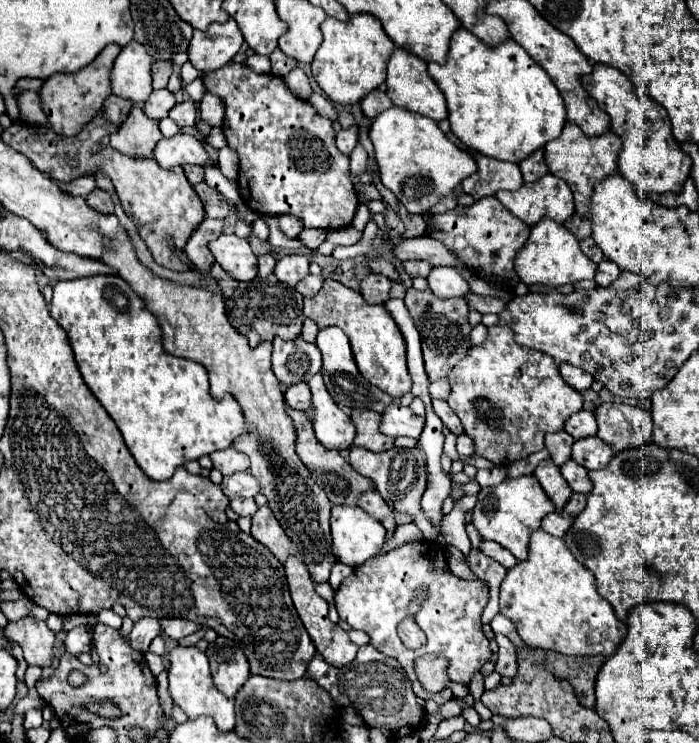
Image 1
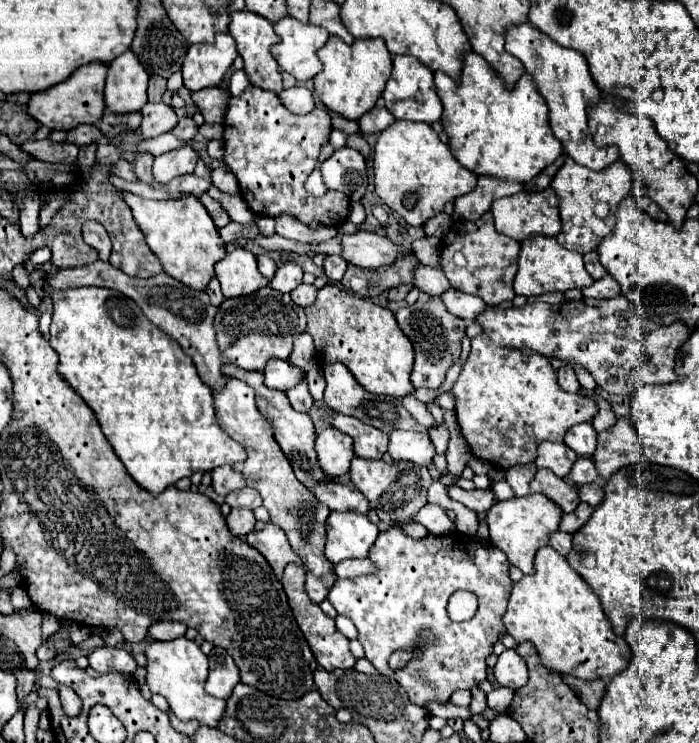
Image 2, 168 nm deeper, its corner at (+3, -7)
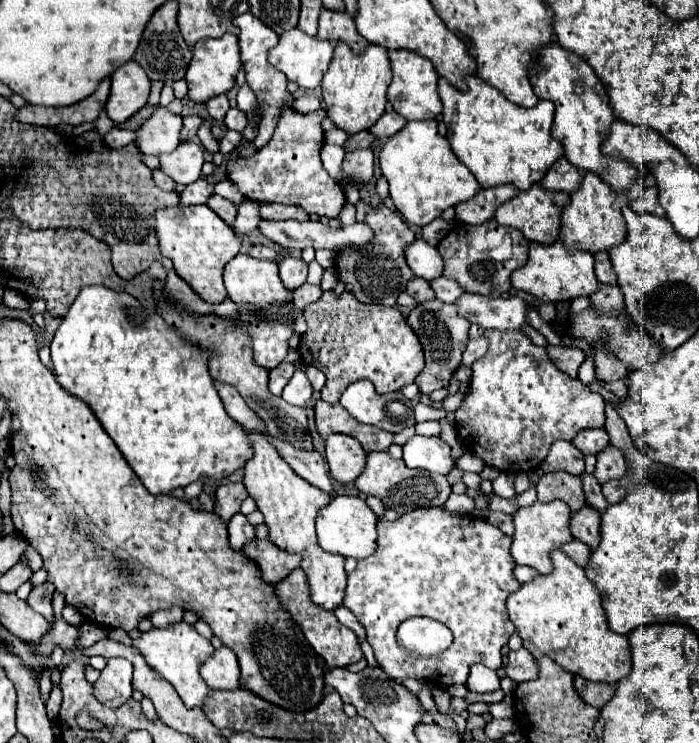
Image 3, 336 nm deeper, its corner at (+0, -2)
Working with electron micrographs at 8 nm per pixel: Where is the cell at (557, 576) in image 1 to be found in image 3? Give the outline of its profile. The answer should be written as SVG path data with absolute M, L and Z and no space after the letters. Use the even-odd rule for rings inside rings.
M561 549L551 551L553 571L549 575L537 575L533 581L523 583L519 591L509 595L507 599L507 611L509 619L515 625L517 633L523 639L523 647L535 657L551 657L559 667L573 675L581 675L589 681L607 681L617 683L627 673L631 673L631 645L629 639L623 635L617 635L609 629L605 611L601 607L601 595L597 587L587 579L583 567L579 567L575 561L571 561Z

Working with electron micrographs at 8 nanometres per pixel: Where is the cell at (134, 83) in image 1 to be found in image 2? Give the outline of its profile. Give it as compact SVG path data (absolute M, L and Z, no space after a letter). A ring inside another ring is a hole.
M128 50L108 66L106 78L106 108L114 114L138 112L146 104L148 74L138 58Z

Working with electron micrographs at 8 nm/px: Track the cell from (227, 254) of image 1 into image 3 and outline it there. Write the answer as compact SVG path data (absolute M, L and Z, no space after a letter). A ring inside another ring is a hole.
M239 253L223 271L229 297L237 305L251 305L251 309L265 309L271 303L287 303L289 291L283 287L277 263L259 261Z

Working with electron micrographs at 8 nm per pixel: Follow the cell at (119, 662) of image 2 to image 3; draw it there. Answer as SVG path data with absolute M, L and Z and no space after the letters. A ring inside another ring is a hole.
M123 657L107 659L107 667L95 681L95 697L107 707L123 705L133 693L133 665Z

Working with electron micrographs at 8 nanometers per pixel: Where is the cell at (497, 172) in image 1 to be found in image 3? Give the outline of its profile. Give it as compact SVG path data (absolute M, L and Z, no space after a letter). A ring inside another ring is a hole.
M497 185L497 187L489 187L489 189L479 189L475 197L455 205L457 211L457 219L463 223L471 223L471 225L479 225L483 221L489 221L497 207L503 201L509 201L511 197L515 197L519 193L519 189L515 185Z

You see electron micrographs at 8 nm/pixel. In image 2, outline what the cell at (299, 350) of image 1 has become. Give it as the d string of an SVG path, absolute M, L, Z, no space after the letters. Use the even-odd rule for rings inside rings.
M270 360L266 364L266 370L264 370L264 384L270 388L270 390L282 390L286 392L288 388L296 386L302 378L302 370L294 364L290 364L288 360Z

